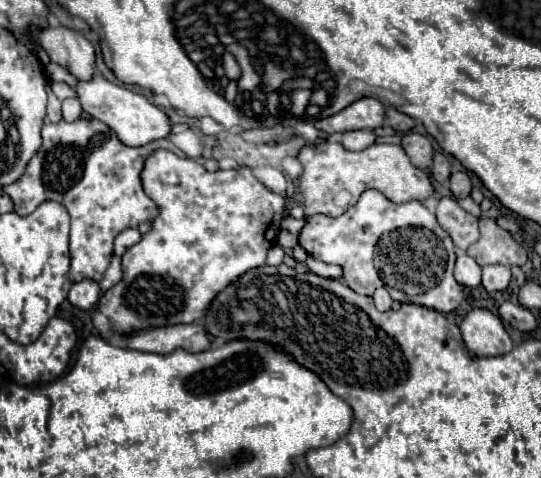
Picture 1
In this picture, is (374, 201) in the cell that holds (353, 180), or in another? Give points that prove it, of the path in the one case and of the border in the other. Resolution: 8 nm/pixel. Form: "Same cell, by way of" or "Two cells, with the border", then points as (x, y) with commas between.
Two cells, with the border (311, 215), (341, 216), (349, 207), (355, 205), (359, 197), (369, 189), (380, 191), (389, 201), (393, 201), (396, 204), (414, 200), (423, 202)

